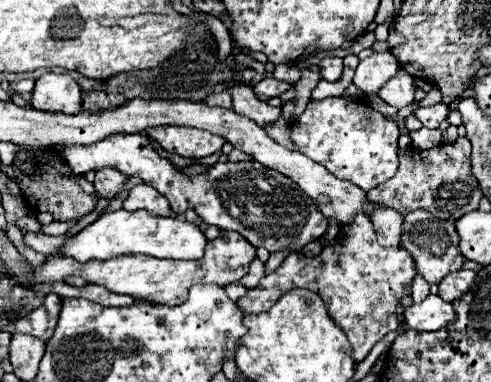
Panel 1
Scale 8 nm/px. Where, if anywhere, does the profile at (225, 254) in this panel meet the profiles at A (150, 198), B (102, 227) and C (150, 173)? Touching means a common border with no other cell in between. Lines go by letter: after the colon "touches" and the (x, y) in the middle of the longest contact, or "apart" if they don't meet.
A: apart
B: touches (135, 253)
C: touches (241, 236)

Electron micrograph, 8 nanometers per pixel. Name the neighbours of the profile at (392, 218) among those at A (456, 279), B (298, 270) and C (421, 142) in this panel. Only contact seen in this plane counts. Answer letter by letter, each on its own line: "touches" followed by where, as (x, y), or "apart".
A: apart
B: touches (376, 236)
C: apart

